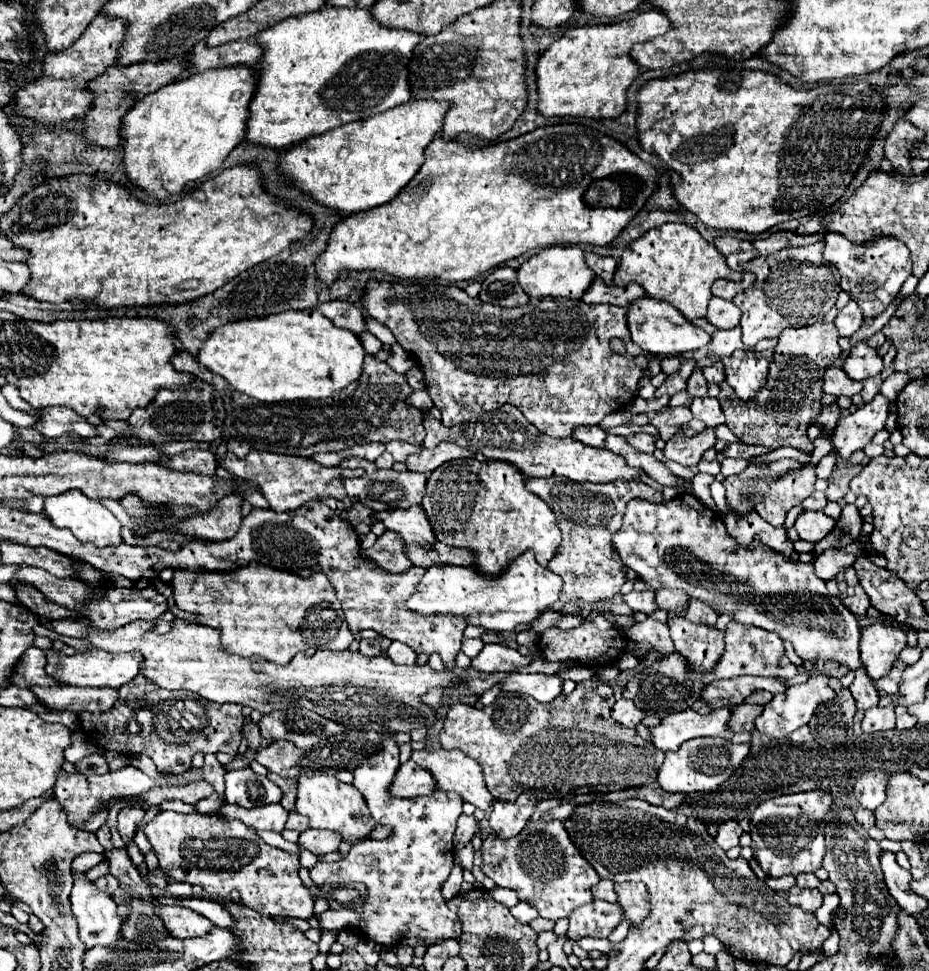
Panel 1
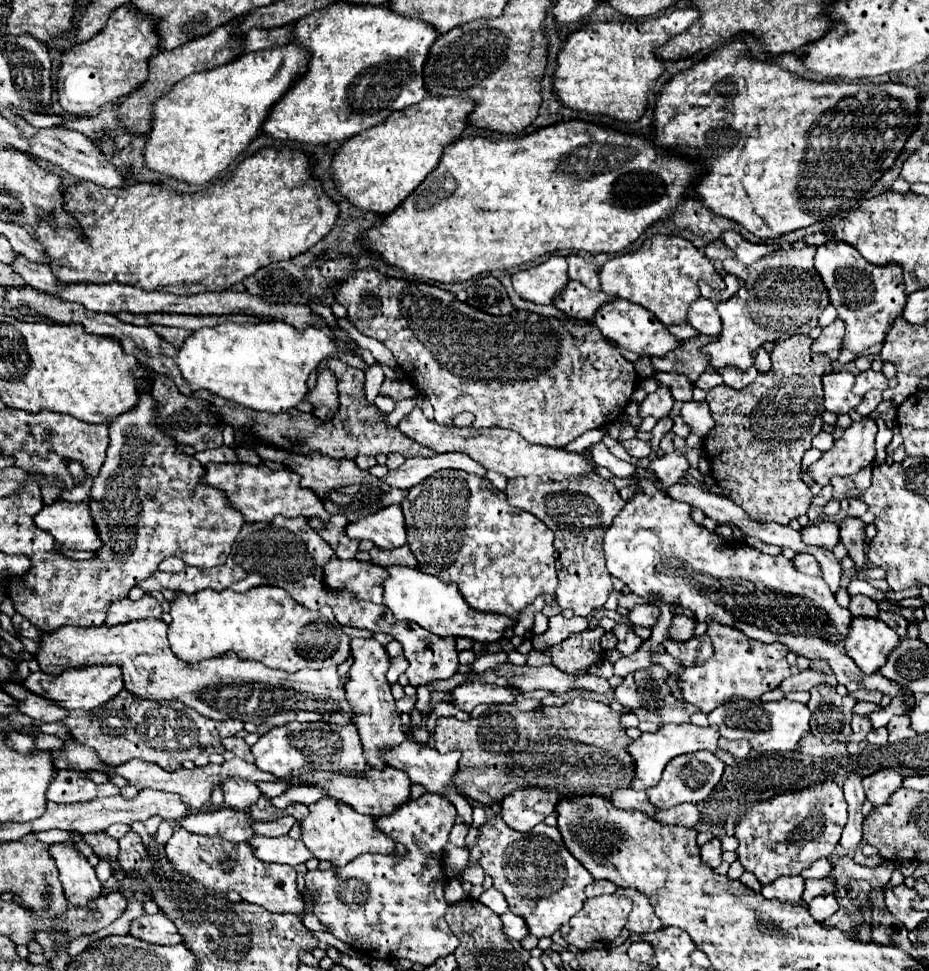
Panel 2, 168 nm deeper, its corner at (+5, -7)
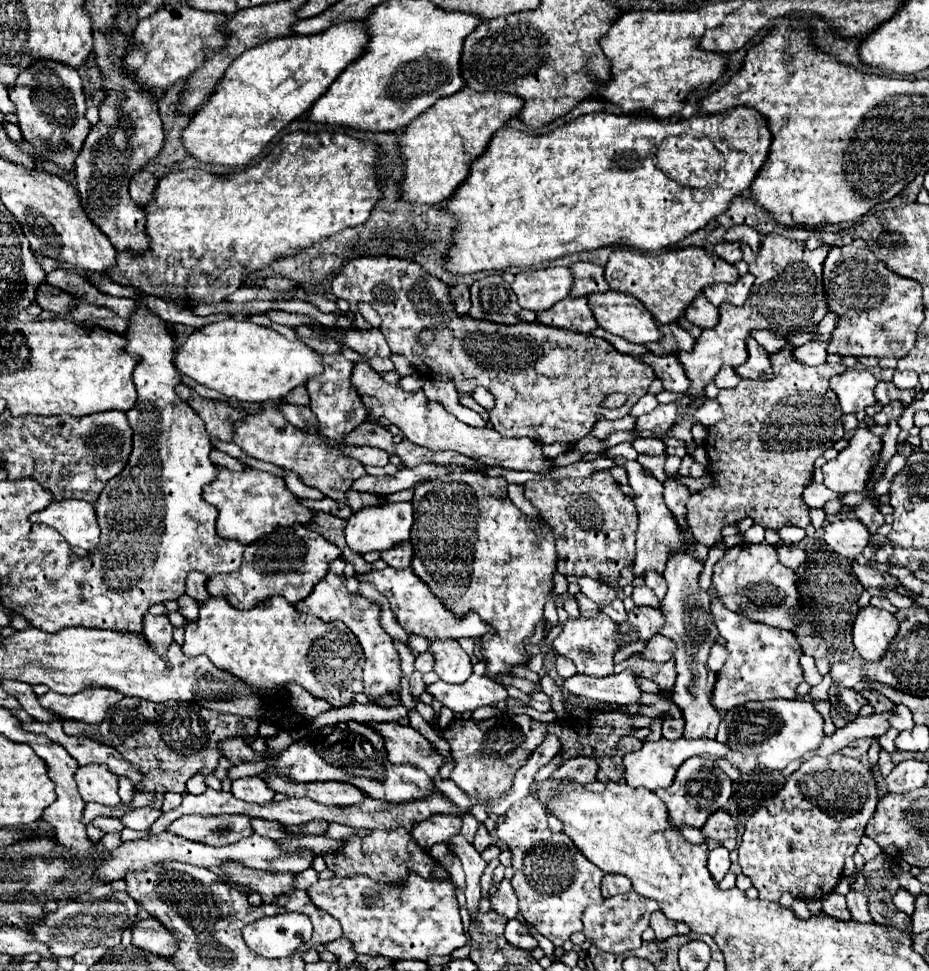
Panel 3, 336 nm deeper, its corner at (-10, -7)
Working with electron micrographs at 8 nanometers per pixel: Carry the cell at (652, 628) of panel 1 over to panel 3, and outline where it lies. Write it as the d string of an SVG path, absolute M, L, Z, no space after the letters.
M718 598L712 600L712 616L716 620L718 634L724 638L726 650L730 652L726 664L716 674L716 688L712 690L712 706L718 712L740 706L746 700L796 698L794 690L804 680L804 672L800 668L800 656L804 652L792 632L750 622L730 612Z

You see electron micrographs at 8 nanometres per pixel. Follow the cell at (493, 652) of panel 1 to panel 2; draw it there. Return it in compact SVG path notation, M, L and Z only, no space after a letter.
M509 662L501 666L501 676L507 676L509 686L519 690L543 688L553 694L563 694L567 690L589 690L589 692L603 694L611 702L611 706L617 704L615 692L603 676L593 676L593 674L575 676L575 674L561 672L557 666L531 668L531 666L513 666Z

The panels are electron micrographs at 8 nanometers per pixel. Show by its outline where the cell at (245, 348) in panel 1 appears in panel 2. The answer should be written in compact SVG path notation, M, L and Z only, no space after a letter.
M225 322L191 332L179 348L175 362L193 390L209 390L219 398L233 400L253 410L285 412L305 400L307 378L317 364L337 354L335 342L315 328L297 332L281 322Z

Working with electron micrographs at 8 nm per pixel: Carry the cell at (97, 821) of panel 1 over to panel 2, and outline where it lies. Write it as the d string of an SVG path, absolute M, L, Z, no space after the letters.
M43 830L43 832L37 832L35 836L41 842L45 842L45 844L55 844L55 842L63 842L63 840L71 838L71 832L65 832L65 830Z

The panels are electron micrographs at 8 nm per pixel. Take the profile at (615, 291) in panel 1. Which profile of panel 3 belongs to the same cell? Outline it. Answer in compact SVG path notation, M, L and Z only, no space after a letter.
M566 296L564 300L556 302L548 312L520 312L520 320L524 322L542 322L548 326L568 328L576 332L592 332L598 328L592 310L588 308L588 296L572 298Z

